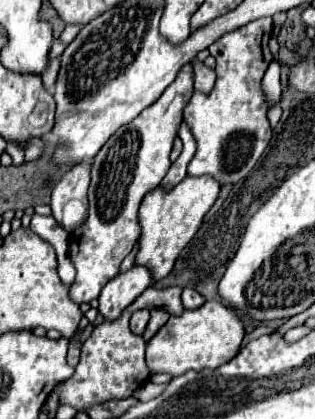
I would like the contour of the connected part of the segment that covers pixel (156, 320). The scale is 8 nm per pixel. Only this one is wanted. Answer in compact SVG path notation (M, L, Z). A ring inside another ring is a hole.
M151 309L151 319L149 319L149 325L143 333L145 341L149 341L159 331L159 327L163 327L167 323L167 317L169 317L169 313L165 309Z

